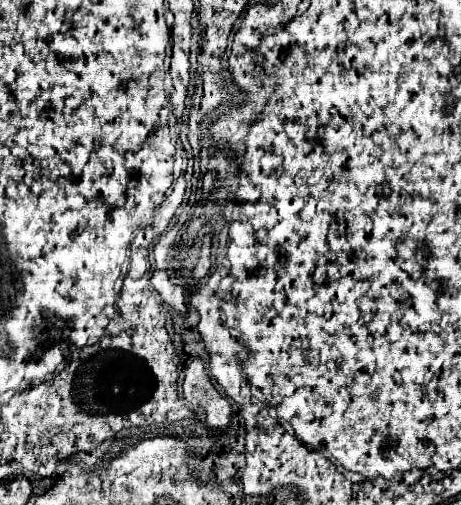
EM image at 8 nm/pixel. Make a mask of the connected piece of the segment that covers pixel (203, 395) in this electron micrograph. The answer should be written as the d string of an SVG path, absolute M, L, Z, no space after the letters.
M193 360L185 366L183 396L191 406L197 404L205 410L205 424L209 430L221 432L229 426L231 404L215 390L201 360Z

